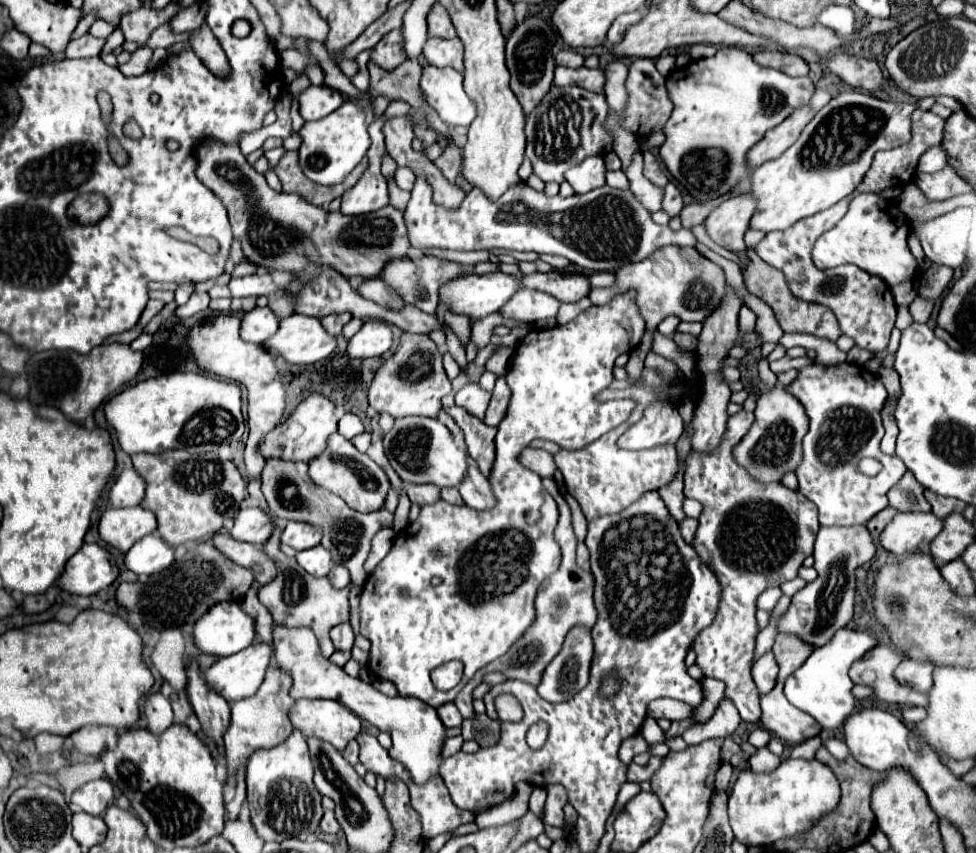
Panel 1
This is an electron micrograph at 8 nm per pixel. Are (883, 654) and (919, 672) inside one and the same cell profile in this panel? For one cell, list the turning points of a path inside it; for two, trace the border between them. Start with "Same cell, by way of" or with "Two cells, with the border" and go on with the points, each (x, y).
Two cells, with the border (904, 657), (903, 661), (896, 667), (896, 681), (899, 681), (900, 685), (911, 686), (912, 689), (920, 693), (928, 694)

